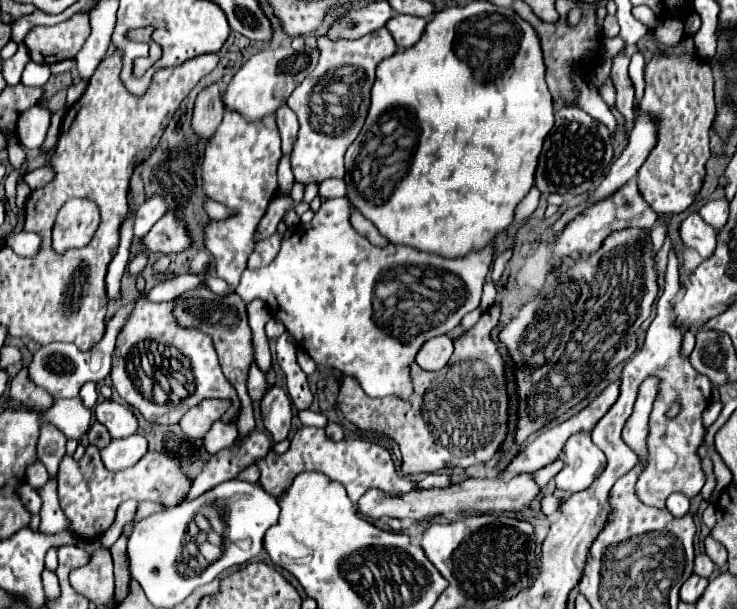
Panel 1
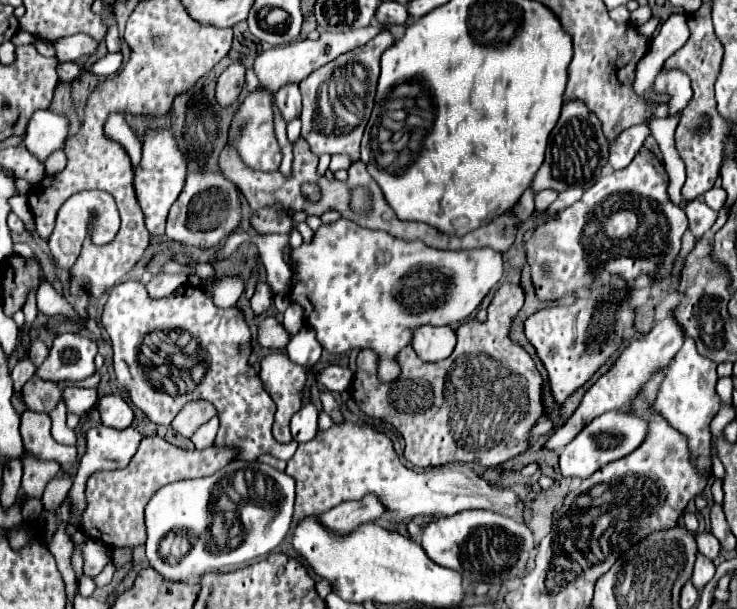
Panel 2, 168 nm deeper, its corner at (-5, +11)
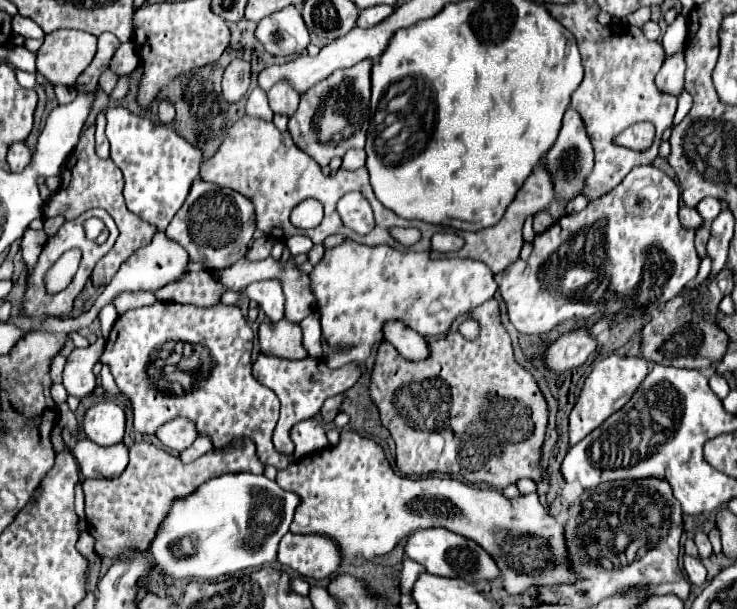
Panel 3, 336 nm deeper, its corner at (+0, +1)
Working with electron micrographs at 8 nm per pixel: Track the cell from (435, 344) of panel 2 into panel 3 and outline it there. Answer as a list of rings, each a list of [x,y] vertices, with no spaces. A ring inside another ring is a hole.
[[[389,322],[383,328],[385,340],[389,340],[397,352],[403,358],[409,358],[411,362],[415,360],[425,360],[429,354],[429,344],[425,340],[425,336],[417,334],[415,330],[411,330],[409,326],[401,324],[401,322]]]

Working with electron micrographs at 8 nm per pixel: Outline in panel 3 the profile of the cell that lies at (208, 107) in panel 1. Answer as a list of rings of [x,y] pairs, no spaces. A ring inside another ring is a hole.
[[[233,60],[223,74],[223,98],[227,102],[239,102],[247,88],[251,78],[251,66],[245,60]]]

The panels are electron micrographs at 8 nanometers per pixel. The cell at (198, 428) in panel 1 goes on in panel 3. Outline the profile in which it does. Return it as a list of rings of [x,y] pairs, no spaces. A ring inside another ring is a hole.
[[[175,418],[157,430],[157,438],[161,440],[163,446],[183,452],[185,448],[189,448],[195,442],[197,428],[187,418]]]

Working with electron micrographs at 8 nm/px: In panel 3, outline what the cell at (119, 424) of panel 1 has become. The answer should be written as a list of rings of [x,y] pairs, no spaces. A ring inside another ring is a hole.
[[[97,402],[87,410],[83,426],[89,440],[99,446],[113,446],[123,440],[125,432],[125,412],[113,402]]]

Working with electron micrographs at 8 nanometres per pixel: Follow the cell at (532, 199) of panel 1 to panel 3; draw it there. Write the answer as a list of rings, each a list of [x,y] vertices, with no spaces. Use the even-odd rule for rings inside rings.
[[[353,240],[325,250],[309,278],[325,342],[337,350],[349,348],[357,362],[367,360],[371,348],[383,342],[385,322],[399,320],[423,336],[443,336],[455,318],[467,316],[497,290],[493,272],[483,262],[433,260],[425,252],[399,252],[391,246],[363,246]]]

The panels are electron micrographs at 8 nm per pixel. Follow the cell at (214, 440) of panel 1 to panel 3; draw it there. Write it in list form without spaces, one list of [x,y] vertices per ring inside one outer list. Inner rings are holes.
[[[199,434],[197,440],[195,440],[187,450],[181,452],[181,460],[183,460],[183,462],[193,462],[193,460],[197,460],[199,456],[207,454],[211,448],[213,448],[211,438],[209,438],[207,434]]]

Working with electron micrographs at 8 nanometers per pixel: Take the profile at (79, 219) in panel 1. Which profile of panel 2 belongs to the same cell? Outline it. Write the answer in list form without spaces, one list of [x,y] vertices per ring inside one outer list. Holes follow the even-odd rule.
[[[90,190],[90,192],[74,194],[60,208],[58,218],[56,218],[56,228],[54,228],[54,232],[50,236],[50,242],[48,242],[50,252],[52,252],[52,258],[54,258],[54,264],[60,270],[66,270],[68,272],[74,266],[76,258],[80,256],[82,244],[84,244],[84,238],[86,238],[88,232],[92,232],[92,244],[102,246],[102,244],[112,242],[118,230],[120,230],[120,214],[118,214],[118,208],[114,204],[114,198],[108,192]],[[92,212],[96,212],[94,218],[92,218]]]

